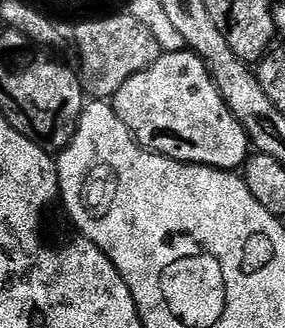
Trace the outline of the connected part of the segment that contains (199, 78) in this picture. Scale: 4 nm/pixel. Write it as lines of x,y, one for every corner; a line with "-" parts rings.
189,50
163,51
150,68
145,68
140,74
117,85
112,92
112,107
120,122
128,126
134,141
158,156
179,160
182,164
203,164
205,168
238,170
251,155
252,145
244,126
234,117
232,110
228,110
204,61

